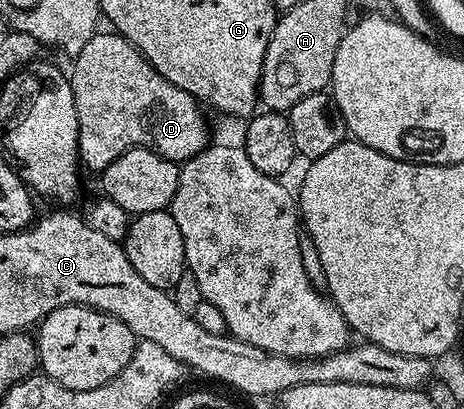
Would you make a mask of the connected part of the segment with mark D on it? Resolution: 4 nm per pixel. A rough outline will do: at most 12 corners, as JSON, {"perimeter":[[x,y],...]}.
{"perimeter":[[99,30],[73,57],[78,158],[101,174],[151,148],[208,146],[203,105],[132,42]]}

